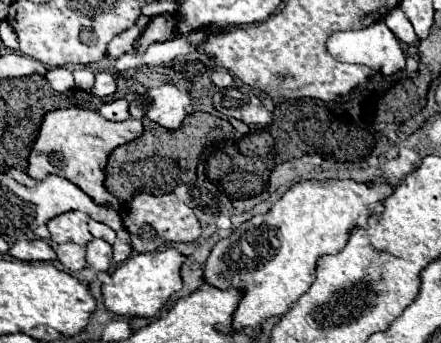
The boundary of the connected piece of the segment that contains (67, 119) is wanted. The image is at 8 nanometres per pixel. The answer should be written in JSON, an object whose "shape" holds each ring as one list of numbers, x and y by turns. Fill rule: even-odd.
{"shape":[[68,107,68,109,56,109,44,115,44,121,40,125,40,133,36,137,36,143,28,157,28,175,32,179,44,179,50,173,62,175,76,183,84,193,88,193,96,203,120,207,118,199,110,195,104,189,104,167,108,161,108,155,118,145,124,145,128,141,134,141,142,135,142,123,136,119,126,119,122,123,114,123,98,115,98,111,92,109,80,109,80,107]]}

